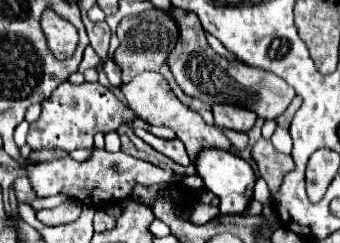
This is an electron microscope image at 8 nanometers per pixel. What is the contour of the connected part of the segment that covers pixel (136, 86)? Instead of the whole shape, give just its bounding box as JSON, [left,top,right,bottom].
[120,72,230,162]

